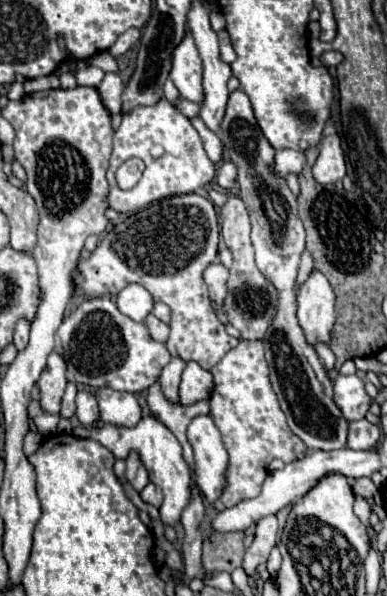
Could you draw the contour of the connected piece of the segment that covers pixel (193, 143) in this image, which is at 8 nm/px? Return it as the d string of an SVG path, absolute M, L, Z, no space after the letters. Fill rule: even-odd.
M162 99L158 101L158 105L142 105L142 109L134 109L134 113L122 115L122 125L114 133L114 151L110 157L110 167L106 171L106 179L110 185L108 205L118 213L136 213L158 199L194 193L196 189L212 183L214 175L216 165L208 159L204 143L198 131L192 127L190 119L174 109L166 99ZM130 157L142 159L146 169L134 189L122 191L116 185L114 173Z

